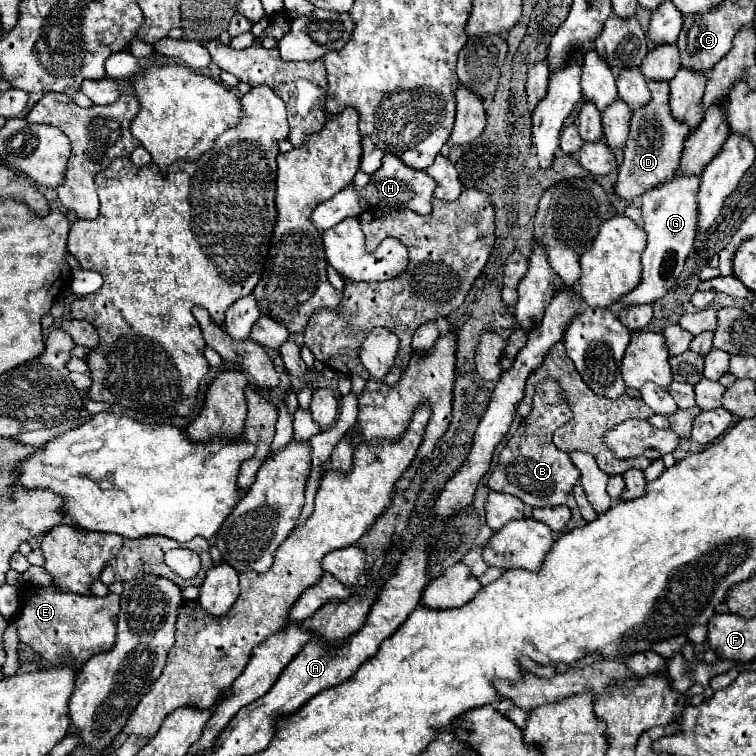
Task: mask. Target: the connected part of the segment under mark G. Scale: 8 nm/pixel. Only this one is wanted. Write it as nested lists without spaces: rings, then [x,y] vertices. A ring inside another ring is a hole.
[[[682,175],[674,177],[668,183],[646,191],[640,197],[640,209],[644,217],[644,231],[648,235],[648,247],[642,253],[642,281],[636,289],[632,289],[624,299],[616,301],[618,309],[626,309],[632,305],[648,305],[662,299],[676,283],[678,275],[684,269],[686,257],[694,245],[696,237],[696,221],[698,221],[698,205],[696,205],[696,191],[698,191],[700,177]]]

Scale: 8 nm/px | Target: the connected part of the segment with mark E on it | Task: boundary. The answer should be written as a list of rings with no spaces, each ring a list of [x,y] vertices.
[[[54,587],[24,589],[22,611],[16,619],[20,641],[30,645],[52,665],[84,665],[92,655],[110,651],[116,643],[116,615],[120,609],[120,597],[108,593],[108,597],[76,595],[56,591]]]

